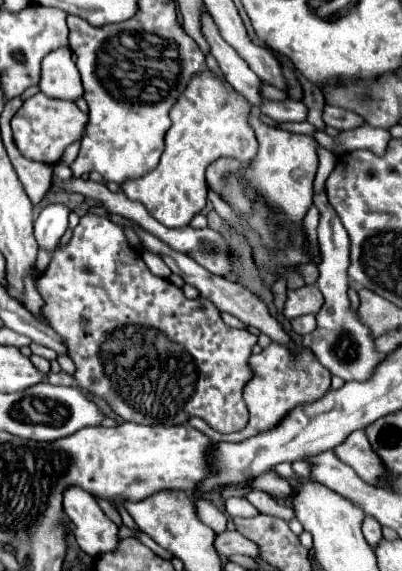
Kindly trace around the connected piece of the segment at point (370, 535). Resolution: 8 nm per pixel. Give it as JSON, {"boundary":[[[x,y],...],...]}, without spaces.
{"boundary":[[[366,517],[364,523],[362,523],[362,533],[364,533],[364,539],[368,541],[370,547],[376,547],[376,543],[380,543],[384,539],[382,535],[382,525],[372,519],[372,517]]]}

